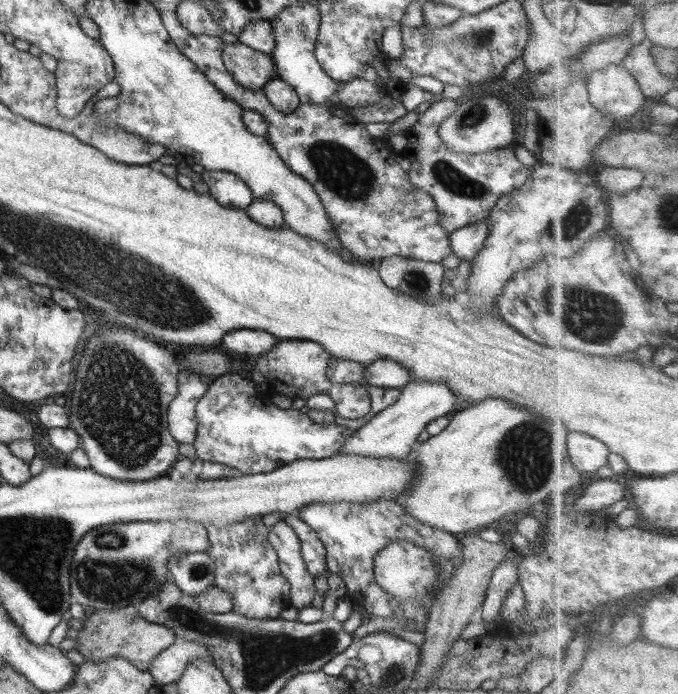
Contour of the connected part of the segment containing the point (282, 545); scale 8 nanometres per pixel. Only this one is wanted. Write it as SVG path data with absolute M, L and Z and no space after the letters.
M283 518L269 528L266 538L269 549L274 550L284 581L290 583L290 604L301 609L311 606L317 593L314 577L307 569L301 553L301 540Z

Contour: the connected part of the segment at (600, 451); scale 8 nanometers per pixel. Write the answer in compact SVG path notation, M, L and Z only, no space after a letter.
M571 432L569 451L578 470L585 474L595 474L600 468L609 466L613 453L606 442L582 432Z

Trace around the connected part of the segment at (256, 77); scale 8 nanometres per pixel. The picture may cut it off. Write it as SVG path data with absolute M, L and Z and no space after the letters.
M240 41L226 43L222 51L223 63L234 80L256 90L277 76L271 53L256 51Z

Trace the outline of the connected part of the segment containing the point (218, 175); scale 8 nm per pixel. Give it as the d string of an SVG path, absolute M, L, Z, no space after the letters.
M204 170L202 179L221 206L245 210L255 200L250 188L233 173L224 170Z

